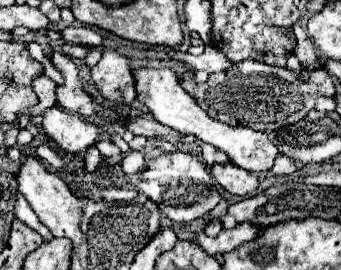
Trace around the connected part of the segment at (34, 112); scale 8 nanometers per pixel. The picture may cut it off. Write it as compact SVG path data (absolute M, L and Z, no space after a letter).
M39 76L35 78L37 82L33 84L33 88L37 90L37 96L39 96L39 104L29 108L29 116L31 118L37 118L41 116L47 108L51 108L55 104L55 82L51 82L47 76Z

